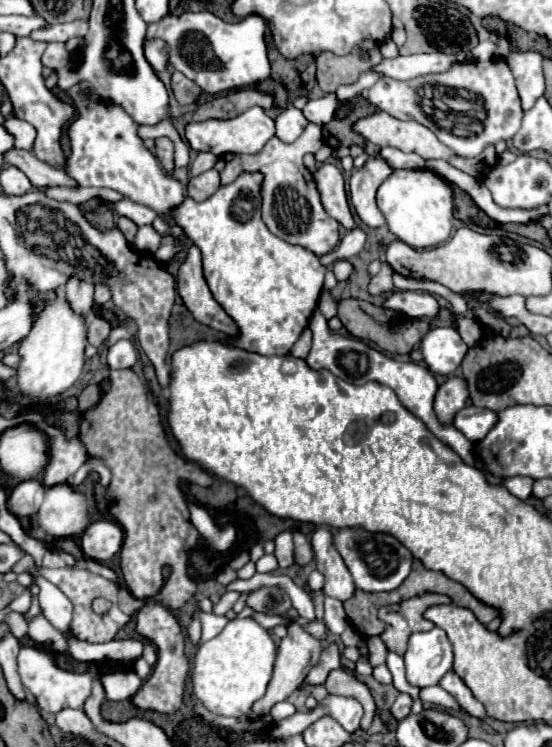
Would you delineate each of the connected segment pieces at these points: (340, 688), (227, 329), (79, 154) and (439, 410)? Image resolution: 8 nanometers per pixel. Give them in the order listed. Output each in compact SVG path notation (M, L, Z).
M342 668L338 670L332 670L328 674L328 680L326 680L326 688L330 694L336 694L336 696L352 696L356 698L362 706L364 706L364 716L361 720L361 729L368 730L370 724L372 724L372 718L374 718L374 712L376 712L376 704L370 696L370 690L366 688L366 684L362 684L360 680L352 678L350 674L346 674Z
M190 246L186 252L184 262L178 268L176 276L176 290L186 304L186 308L192 312L192 316L200 322L210 326L216 332L222 334L236 334L236 324L230 320L230 316L216 304L212 298L208 284L202 276L202 258L198 246Z
M78 82L68 92L76 118L68 126L70 154L64 172L78 182L78 186L98 186L122 192L128 200L150 206L158 214L168 214L180 200L184 200L184 186L168 176L158 158L148 152L144 140L138 136L138 124L132 116L114 102L100 98L90 82Z
M448 376L444 384L438 386L436 400L434 400L434 412L442 424L450 424L452 416L466 406L468 402L468 382L464 376Z

